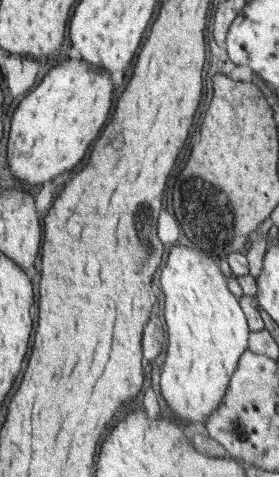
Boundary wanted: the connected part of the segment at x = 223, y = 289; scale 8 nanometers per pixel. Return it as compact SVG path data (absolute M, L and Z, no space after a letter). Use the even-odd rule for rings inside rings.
M171 247L167 265L161 271L161 291L165 294L165 323L167 323L167 354L161 366L161 395L173 417L185 424L206 423L207 417L221 405L233 372L243 352L248 349L250 329L240 301L227 288L218 258L197 247Z

